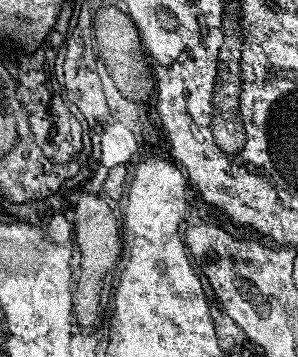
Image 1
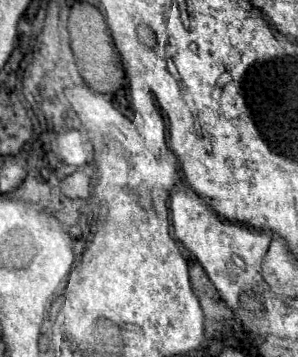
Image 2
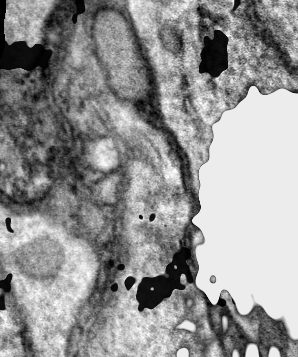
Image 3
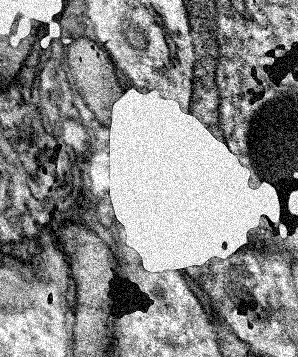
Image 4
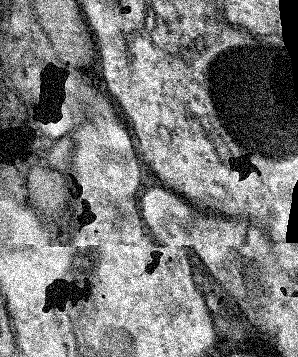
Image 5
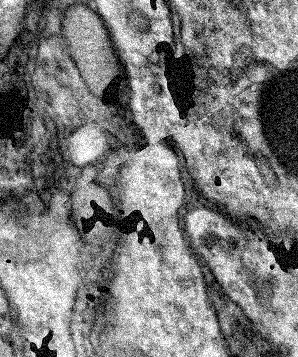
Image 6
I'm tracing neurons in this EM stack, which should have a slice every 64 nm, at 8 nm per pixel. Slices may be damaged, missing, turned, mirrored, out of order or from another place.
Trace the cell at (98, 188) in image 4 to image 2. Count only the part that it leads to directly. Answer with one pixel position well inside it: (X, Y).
(68, 147)

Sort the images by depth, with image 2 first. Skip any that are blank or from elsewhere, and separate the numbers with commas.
2, 3, 5, 6, 1, 4

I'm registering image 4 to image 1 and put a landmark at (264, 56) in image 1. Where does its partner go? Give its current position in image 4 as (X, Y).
(236, 68)

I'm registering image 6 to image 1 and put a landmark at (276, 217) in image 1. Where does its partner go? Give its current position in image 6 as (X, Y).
(275, 198)

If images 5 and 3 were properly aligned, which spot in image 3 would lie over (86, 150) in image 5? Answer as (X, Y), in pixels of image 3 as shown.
(138, 185)

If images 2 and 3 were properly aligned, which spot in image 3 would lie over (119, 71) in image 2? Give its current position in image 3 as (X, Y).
(144, 77)

